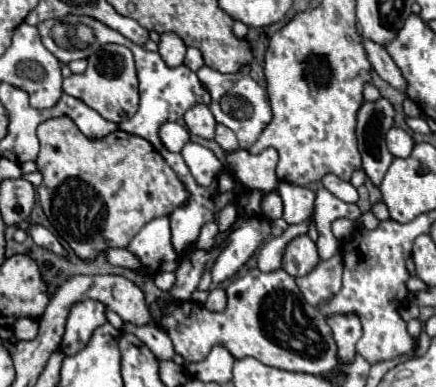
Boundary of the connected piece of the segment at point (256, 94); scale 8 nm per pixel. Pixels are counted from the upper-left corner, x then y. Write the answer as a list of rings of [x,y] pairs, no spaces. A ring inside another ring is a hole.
[[[202,66],[202,68],[198,70],[200,82],[206,86],[206,90],[208,90],[210,96],[212,96],[210,110],[212,110],[216,122],[228,126],[228,128],[236,134],[238,144],[240,144],[242,150],[250,148],[250,146],[258,140],[258,136],[264,132],[264,128],[270,124],[270,120],[272,120],[272,110],[270,110],[268,94],[266,94],[266,90],[264,90],[260,84],[256,84],[256,82],[250,78],[248,72],[250,72],[248,66],[246,66],[242,72],[238,72],[238,74],[220,74],[220,72],[216,72],[216,70],[208,68],[208,66]],[[224,96],[228,96],[228,98],[232,100],[232,104],[234,104],[234,110],[232,110],[232,112],[224,112],[224,110],[222,110],[220,100],[222,100]]]

